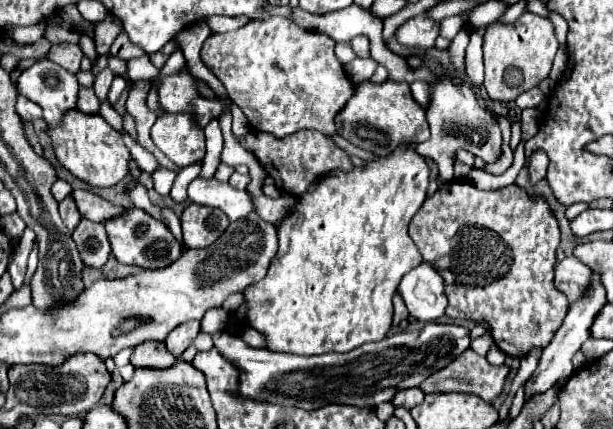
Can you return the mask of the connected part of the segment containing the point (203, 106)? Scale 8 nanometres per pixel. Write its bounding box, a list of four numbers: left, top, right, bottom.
[158,69,228,127]

